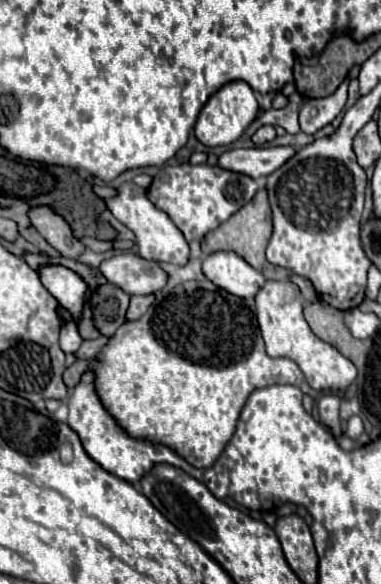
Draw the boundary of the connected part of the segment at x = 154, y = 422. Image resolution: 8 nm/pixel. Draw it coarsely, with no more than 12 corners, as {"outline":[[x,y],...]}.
{"outline":[[175,286],[87,368],[131,436],[211,468],[253,390],[301,386],[255,302]]}

